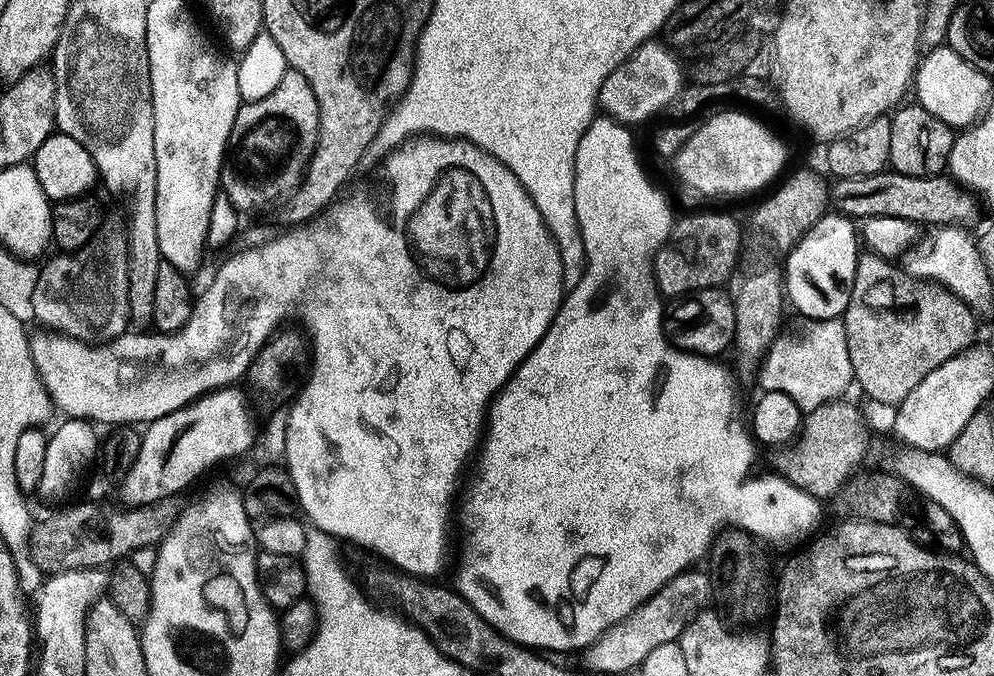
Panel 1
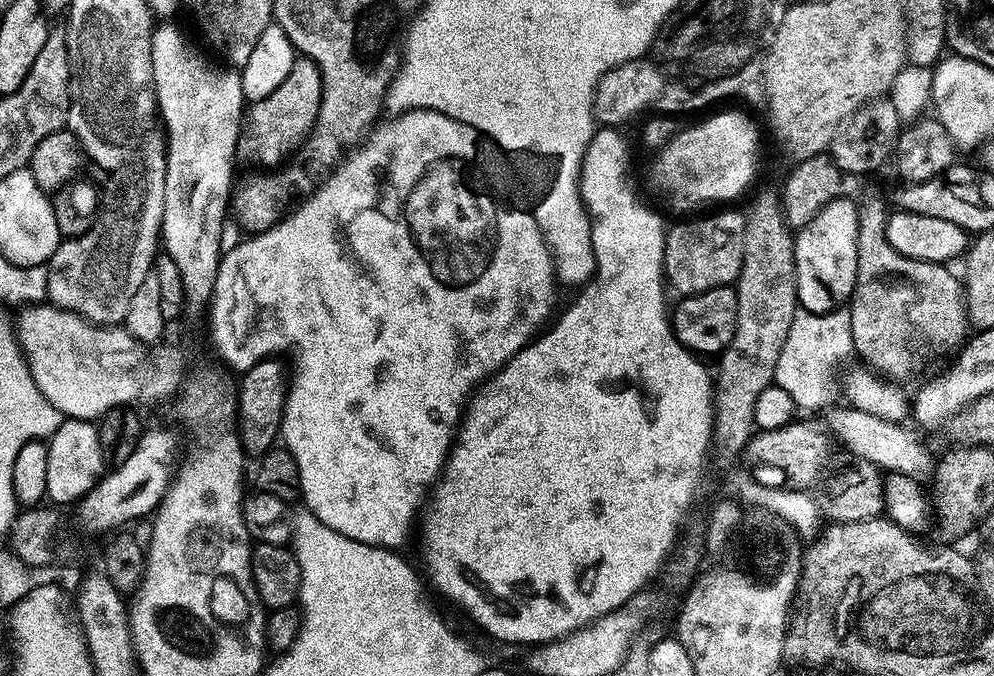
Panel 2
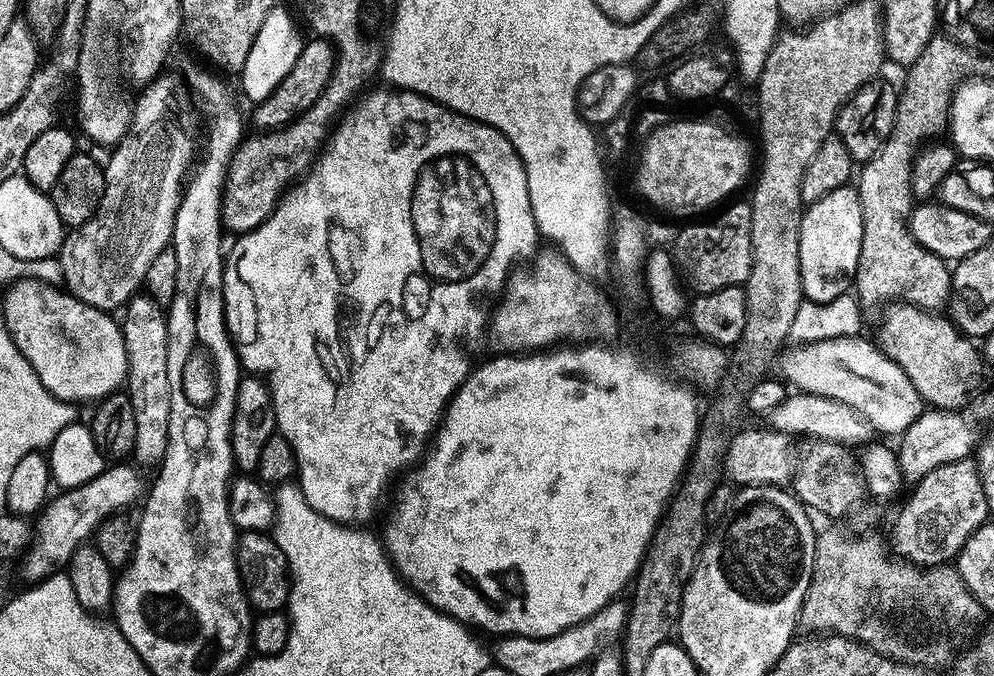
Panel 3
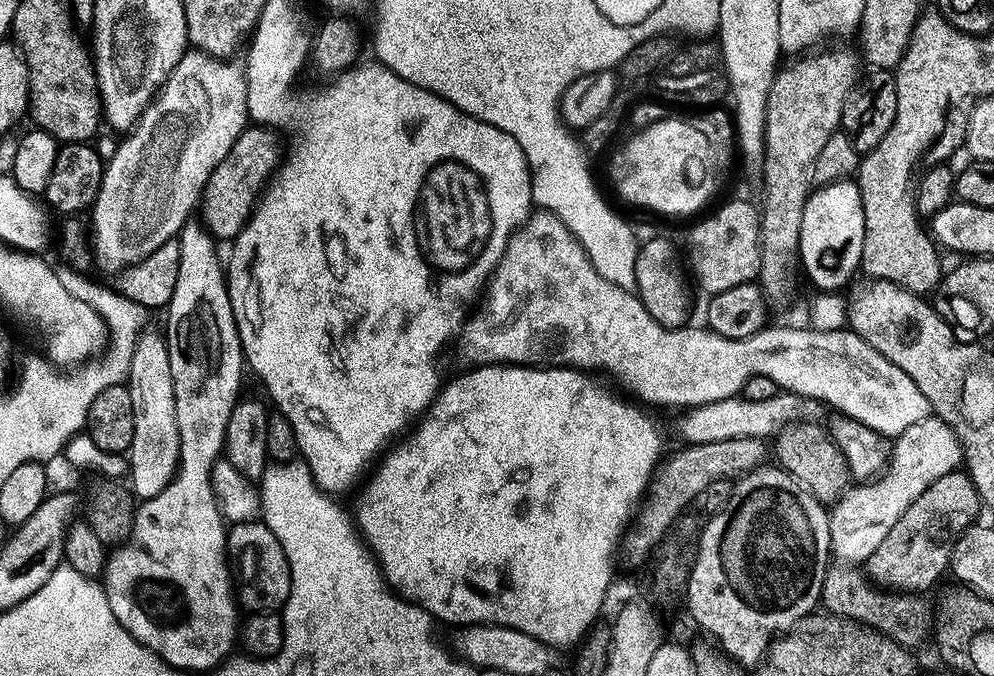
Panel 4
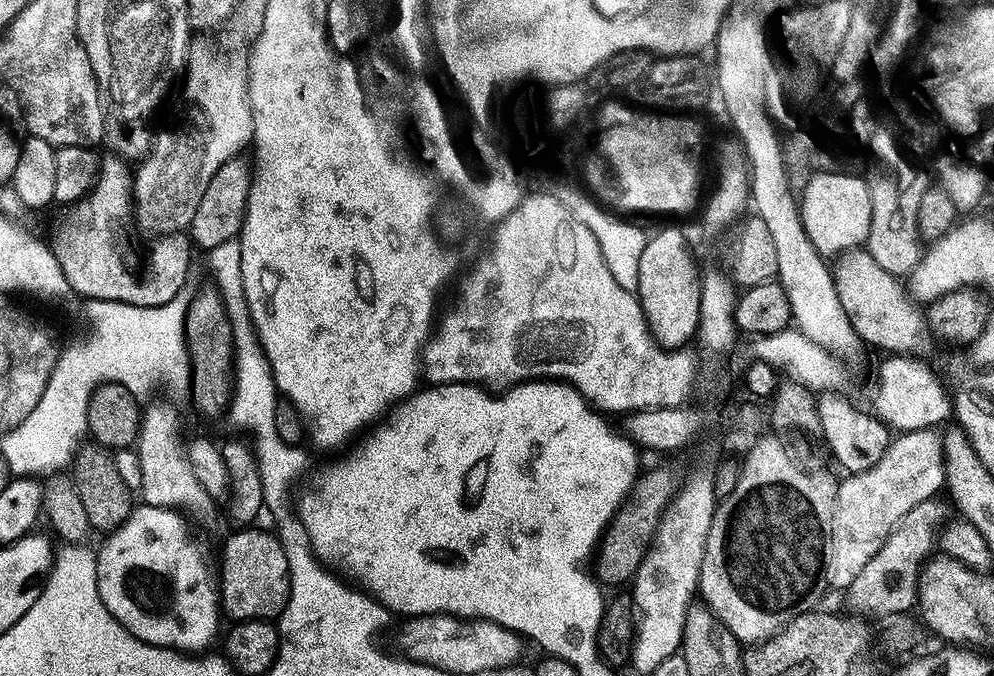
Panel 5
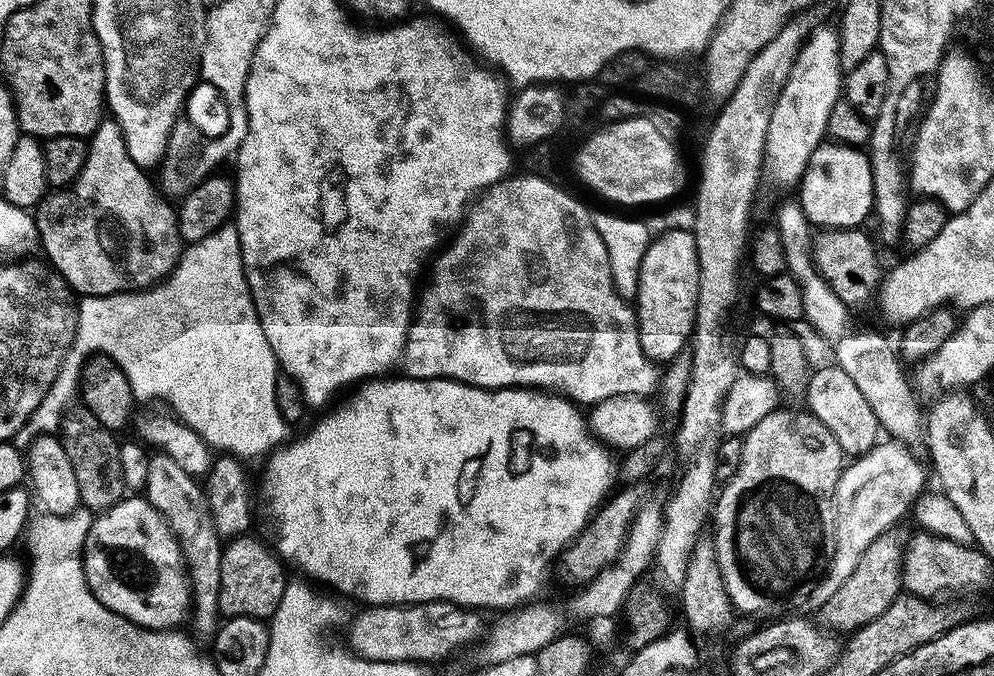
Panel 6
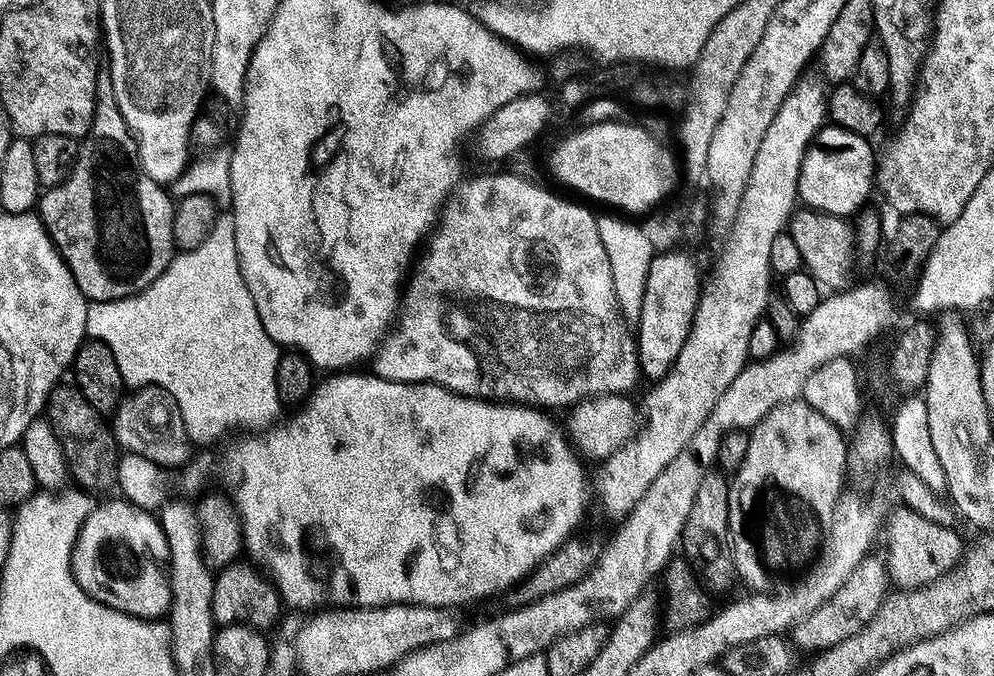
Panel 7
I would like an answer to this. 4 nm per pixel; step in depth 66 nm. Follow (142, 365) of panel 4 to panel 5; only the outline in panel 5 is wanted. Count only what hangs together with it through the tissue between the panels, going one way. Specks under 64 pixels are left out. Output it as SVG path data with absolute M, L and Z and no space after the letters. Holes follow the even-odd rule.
M154 402L143 407L134 451L139 462L141 501L159 508L174 508L192 514L198 521L212 523L216 518L217 501L198 482L177 436L178 414L166 402Z

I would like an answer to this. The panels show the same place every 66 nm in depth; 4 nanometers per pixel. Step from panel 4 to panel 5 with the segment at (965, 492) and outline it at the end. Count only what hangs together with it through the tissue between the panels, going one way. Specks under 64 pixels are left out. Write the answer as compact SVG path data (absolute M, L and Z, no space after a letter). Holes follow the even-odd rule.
M936 498L922 501L920 505L914 506L905 514L882 542L877 553L870 558L866 566L862 567L853 582L844 590L849 606L847 609L851 613L861 618L873 618L872 616L892 618L897 614L907 613L904 611L917 603L921 568L931 557L936 546L938 529L947 519L945 518L946 508L938 501L939 499Z

